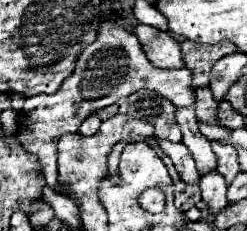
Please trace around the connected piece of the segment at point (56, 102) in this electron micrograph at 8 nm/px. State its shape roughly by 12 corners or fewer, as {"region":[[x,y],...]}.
{"region":[[106,23],[52,95],[28,97],[16,137],[56,189],[58,139],[98,99],[152,89],[196,105],[192,69],[160,69]]}

